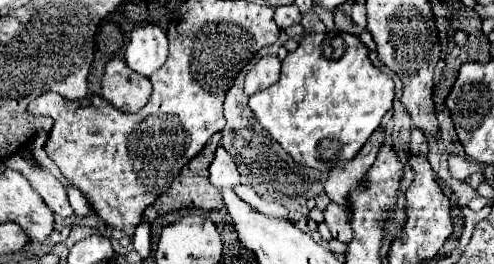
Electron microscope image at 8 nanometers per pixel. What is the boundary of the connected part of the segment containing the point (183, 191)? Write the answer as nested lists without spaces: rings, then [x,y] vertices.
[[[217,132],[209,142],[207,142],[207,146],[201,150],[201,154],[197,154],[181,172],[179,172],[179,176],[173,180],[173,184],[171,184],[171,188],[165,192],[165,194],[161,194],[147,210],[145,210],[145,220],[149,220],[149,218],[155,218],[155,216],[163,216],[163,214],[167,214],[167,212],[173,212],[173,210],[179,210],[179,208],[205,208],[205,210],[221,210],[223,208],[223,198],[221,198],[221,192],[209,182],[209,164],[211,164],[211,160],[213,160],[213,156],[215,156],[215,150],[217,150],[217,146],[219,146],[219,138],[221,136],[221,132]]]

